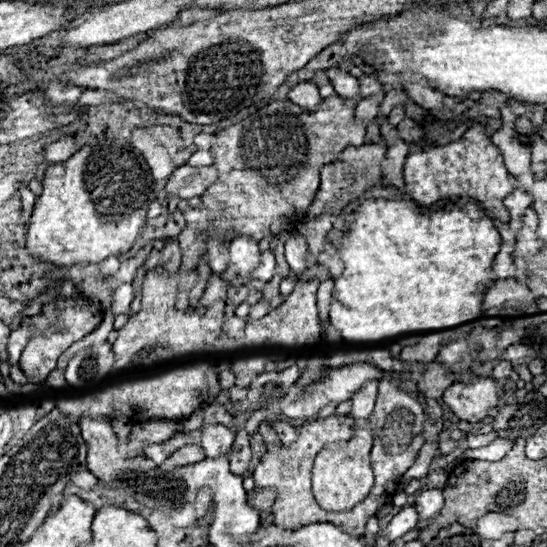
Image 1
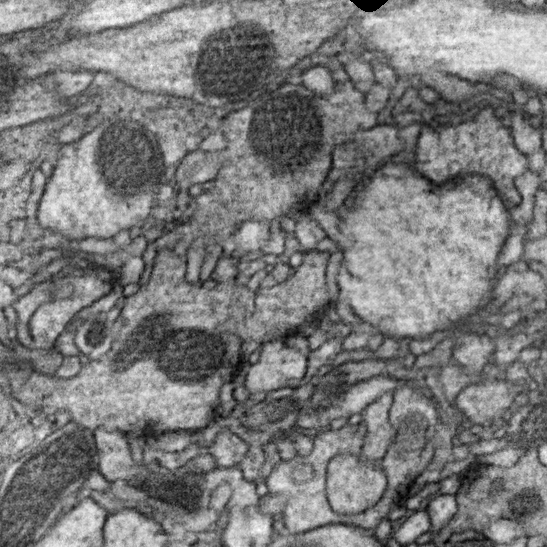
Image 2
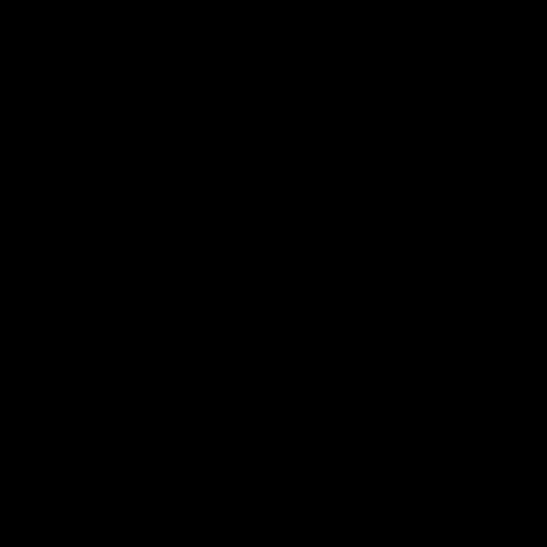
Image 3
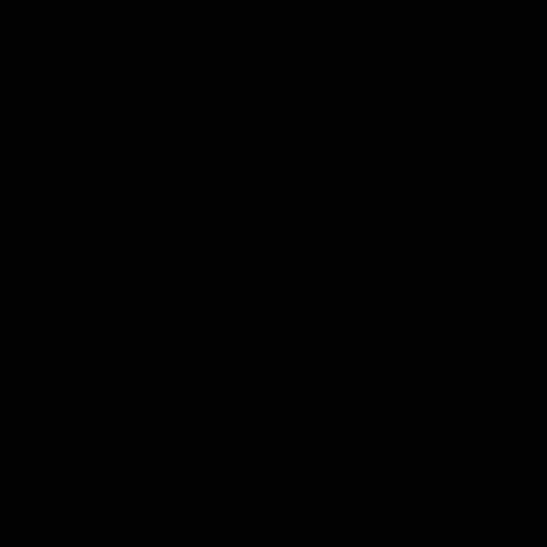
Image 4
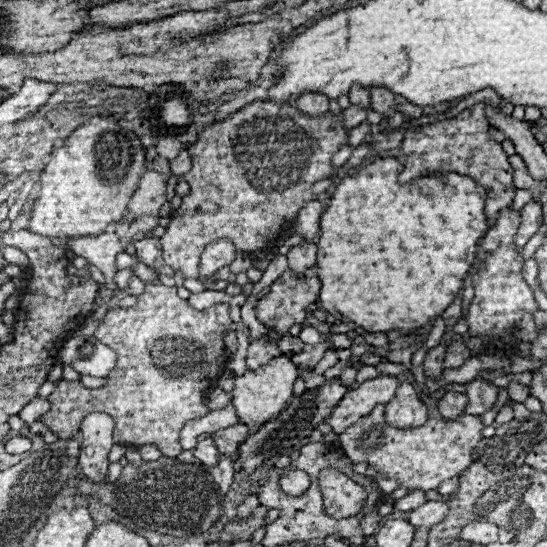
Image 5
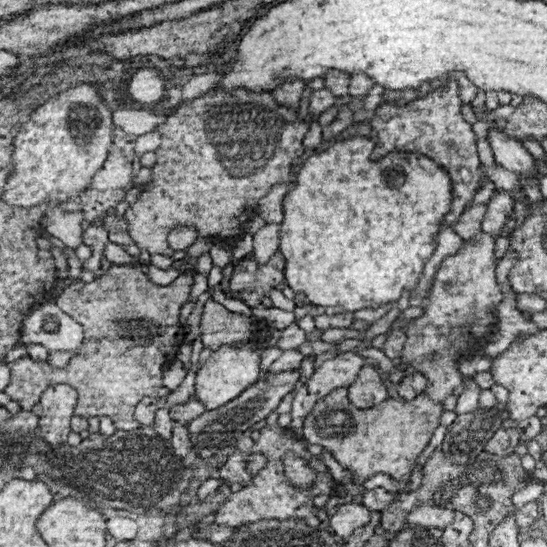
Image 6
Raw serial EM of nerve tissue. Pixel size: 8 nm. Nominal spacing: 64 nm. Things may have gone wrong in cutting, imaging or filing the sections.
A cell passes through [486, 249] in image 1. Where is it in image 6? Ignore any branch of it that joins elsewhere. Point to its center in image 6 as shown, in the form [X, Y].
[356, 232]

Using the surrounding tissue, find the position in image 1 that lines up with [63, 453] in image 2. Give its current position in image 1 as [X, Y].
[49, 445]

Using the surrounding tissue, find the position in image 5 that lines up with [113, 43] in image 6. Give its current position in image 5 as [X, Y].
[141, 69]

